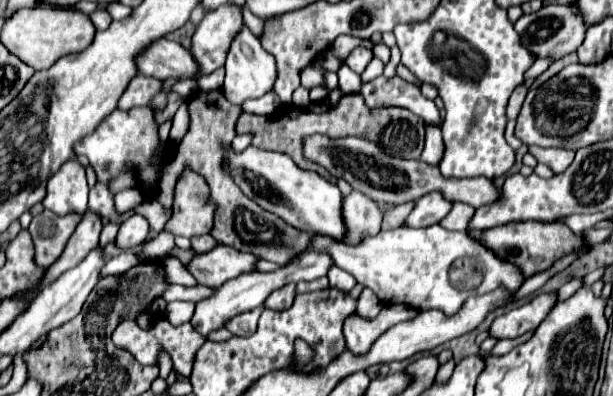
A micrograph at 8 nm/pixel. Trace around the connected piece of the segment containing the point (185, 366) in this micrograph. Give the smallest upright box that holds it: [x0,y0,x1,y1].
[114,318,206,376]

